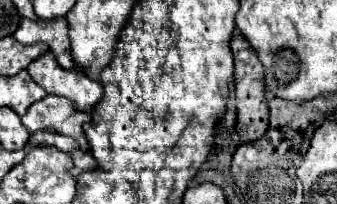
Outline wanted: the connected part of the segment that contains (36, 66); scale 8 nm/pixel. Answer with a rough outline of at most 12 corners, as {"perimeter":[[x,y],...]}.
{"perimeter":[[46,51],[28,73],[46,93],[92,113],[102,83],[60,67]]}

